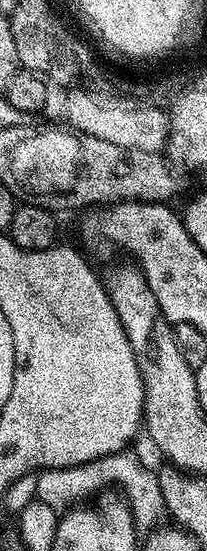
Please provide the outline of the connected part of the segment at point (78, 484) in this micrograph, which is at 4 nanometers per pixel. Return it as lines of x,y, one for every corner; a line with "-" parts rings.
131,450
115,451
72,468
48,468
40,471
38,477
36,497
56,510
70,509
72,506
86,501
83,500
86,496
91,496
94,492
99,492
102,488
107,488
112,484
115,488
123,488
124,494
127,495
125,504
132,520
135,521
136,529
154,529
160,523
159,515
164,515
165,512
158,475
154,471
150,472
131,453

